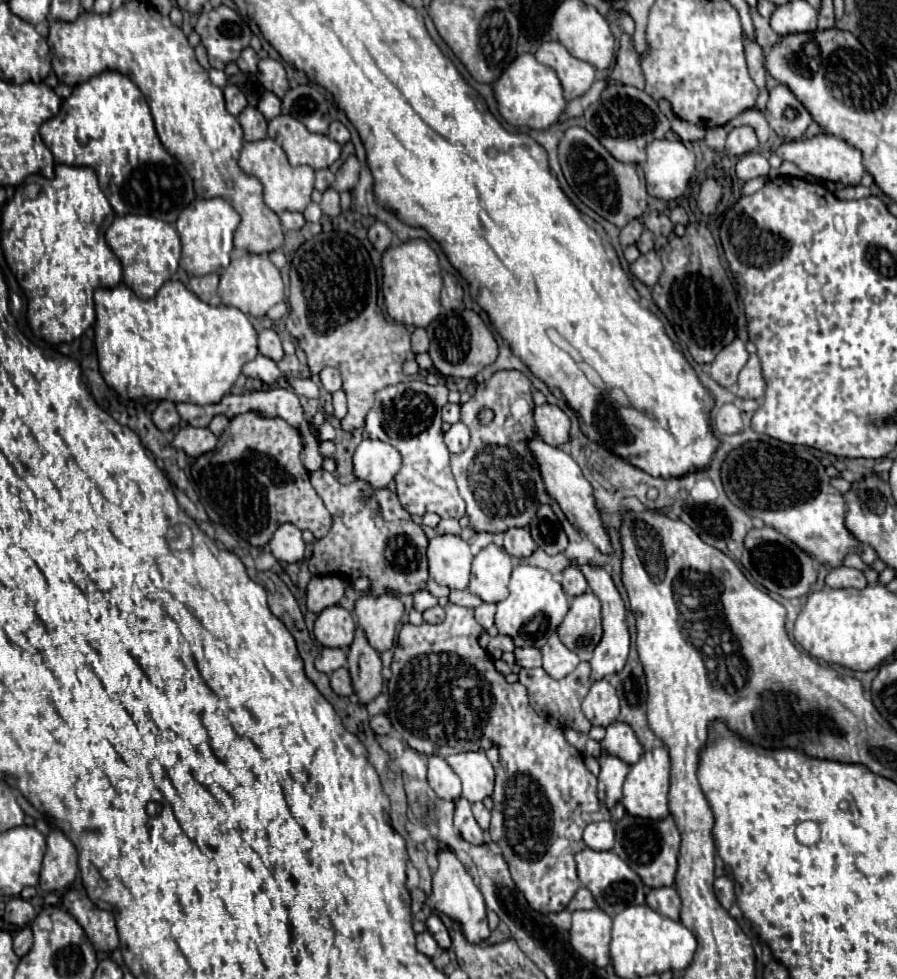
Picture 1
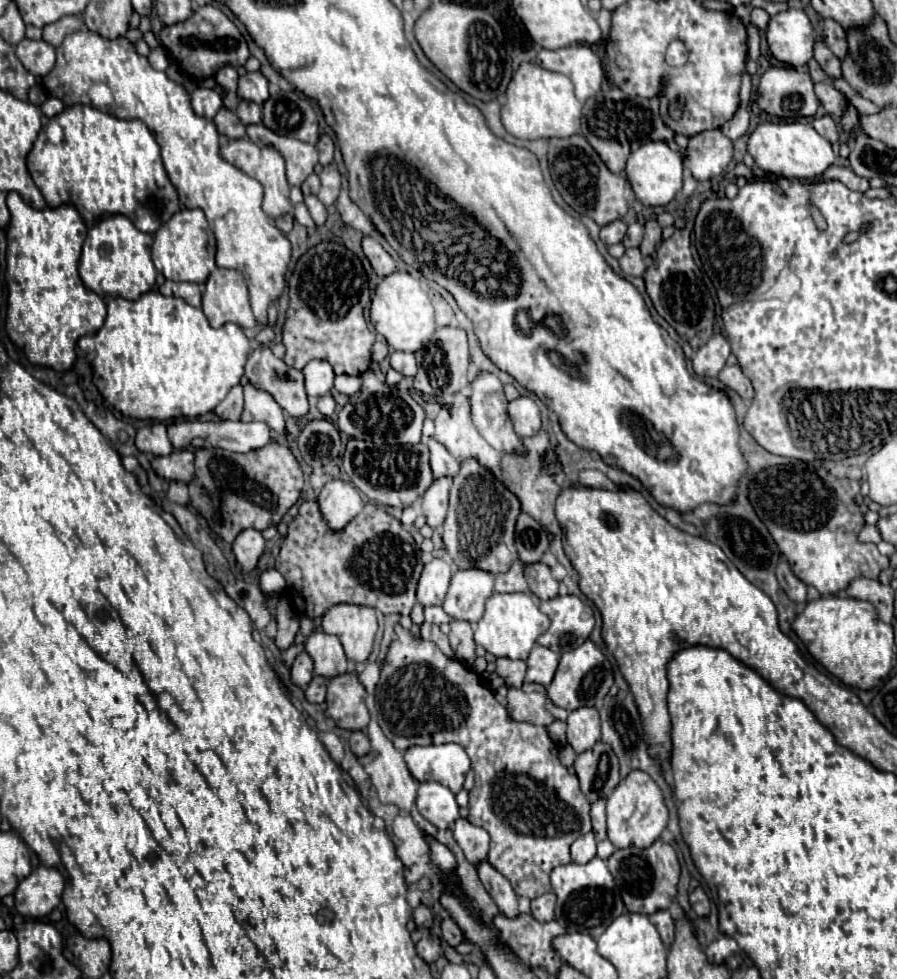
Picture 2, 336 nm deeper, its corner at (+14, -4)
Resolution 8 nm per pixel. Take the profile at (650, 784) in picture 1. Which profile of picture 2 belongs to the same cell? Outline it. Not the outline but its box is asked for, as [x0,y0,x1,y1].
[608,770,668,848]

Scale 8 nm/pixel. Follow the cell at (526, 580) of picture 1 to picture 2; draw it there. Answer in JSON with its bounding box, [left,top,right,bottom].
[474,592,550,660]

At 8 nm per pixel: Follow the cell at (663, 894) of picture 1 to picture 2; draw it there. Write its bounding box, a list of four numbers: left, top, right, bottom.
[648,910,674,946]

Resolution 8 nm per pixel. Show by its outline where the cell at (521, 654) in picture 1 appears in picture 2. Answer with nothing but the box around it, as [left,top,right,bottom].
[496,658,526,688]

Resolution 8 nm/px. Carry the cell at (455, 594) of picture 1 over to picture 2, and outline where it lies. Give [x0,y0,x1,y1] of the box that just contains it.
[424,606,452,624]

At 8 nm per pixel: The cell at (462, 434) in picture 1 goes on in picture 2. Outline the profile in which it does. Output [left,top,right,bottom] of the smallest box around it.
[422,476,452,528]

